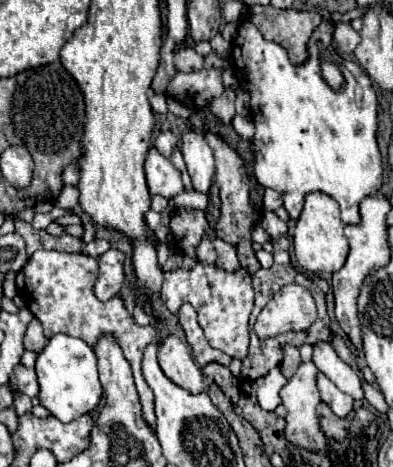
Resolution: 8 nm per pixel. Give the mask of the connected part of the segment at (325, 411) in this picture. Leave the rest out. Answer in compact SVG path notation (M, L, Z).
M321 402L317 406L317 414L321 420L321 428L329 438L333 438L333 440L345 440L347 438L347 426L351 426L351 414L345 418L339 418L331 412L331 408L325 402Z

